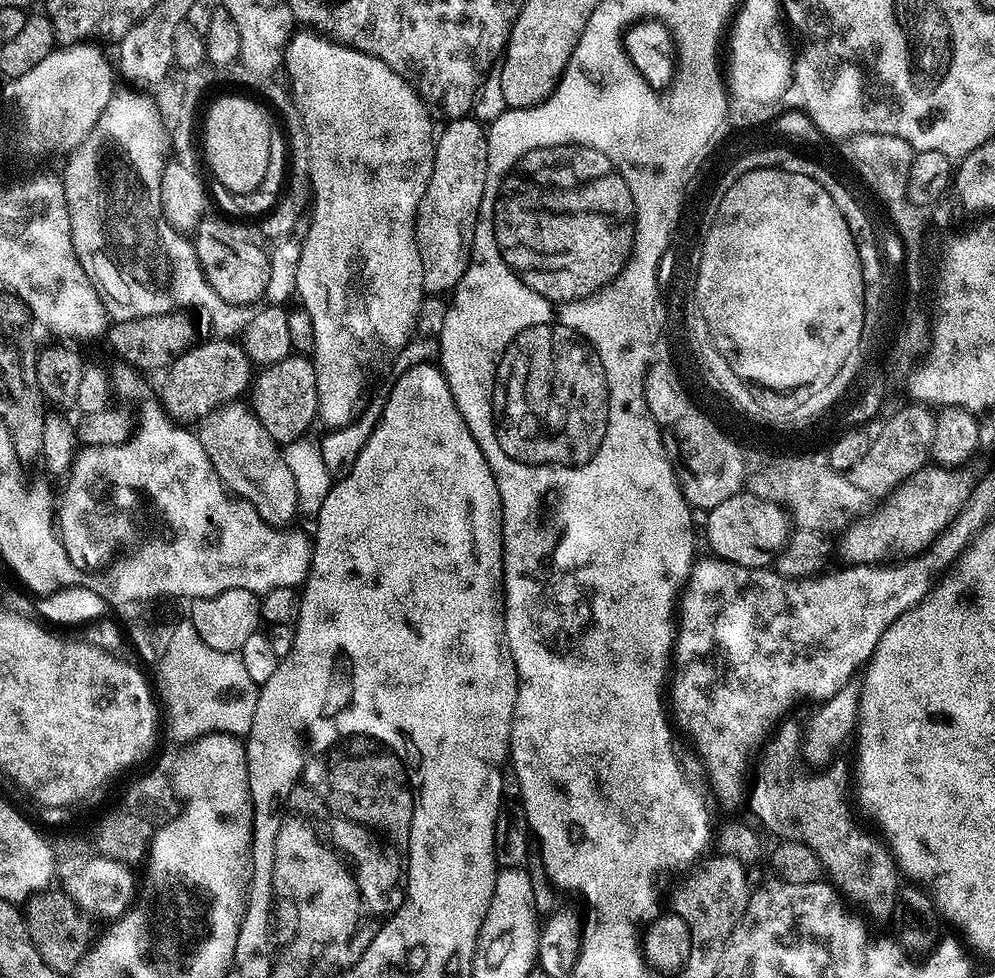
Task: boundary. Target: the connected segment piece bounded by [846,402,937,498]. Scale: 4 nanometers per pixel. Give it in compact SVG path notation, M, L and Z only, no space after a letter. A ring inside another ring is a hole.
M923 402L909 403L909 408L904 408L872 441L872 445L868 448L866 458L862 458L862 462L858 462L846 473L848 480L858 486L858 490L862 490L869 498L887 498L900 487L904 481L911 479L916 473L922 471L929 463L932 455L932 443L934 442L934 428L936 426L936 415L929 405Z

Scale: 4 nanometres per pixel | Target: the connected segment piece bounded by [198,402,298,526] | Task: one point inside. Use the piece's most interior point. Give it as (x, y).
(251, 465)

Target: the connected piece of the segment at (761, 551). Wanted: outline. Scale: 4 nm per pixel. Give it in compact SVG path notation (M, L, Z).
M740 492L726 502L707 509L708 521L702 528L702 536L708 539L713 557L747 568L768 568L780 555L790 535L790 517L777 504L766 502L754 493Z

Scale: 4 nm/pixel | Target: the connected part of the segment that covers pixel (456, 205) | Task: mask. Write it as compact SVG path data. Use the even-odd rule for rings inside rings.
M466 115L443 126L444 133L434 140L430 182L416 211L416 245L422 258L422 282L428 294L451 293L468 269L488 165L488 138L481 121Z

